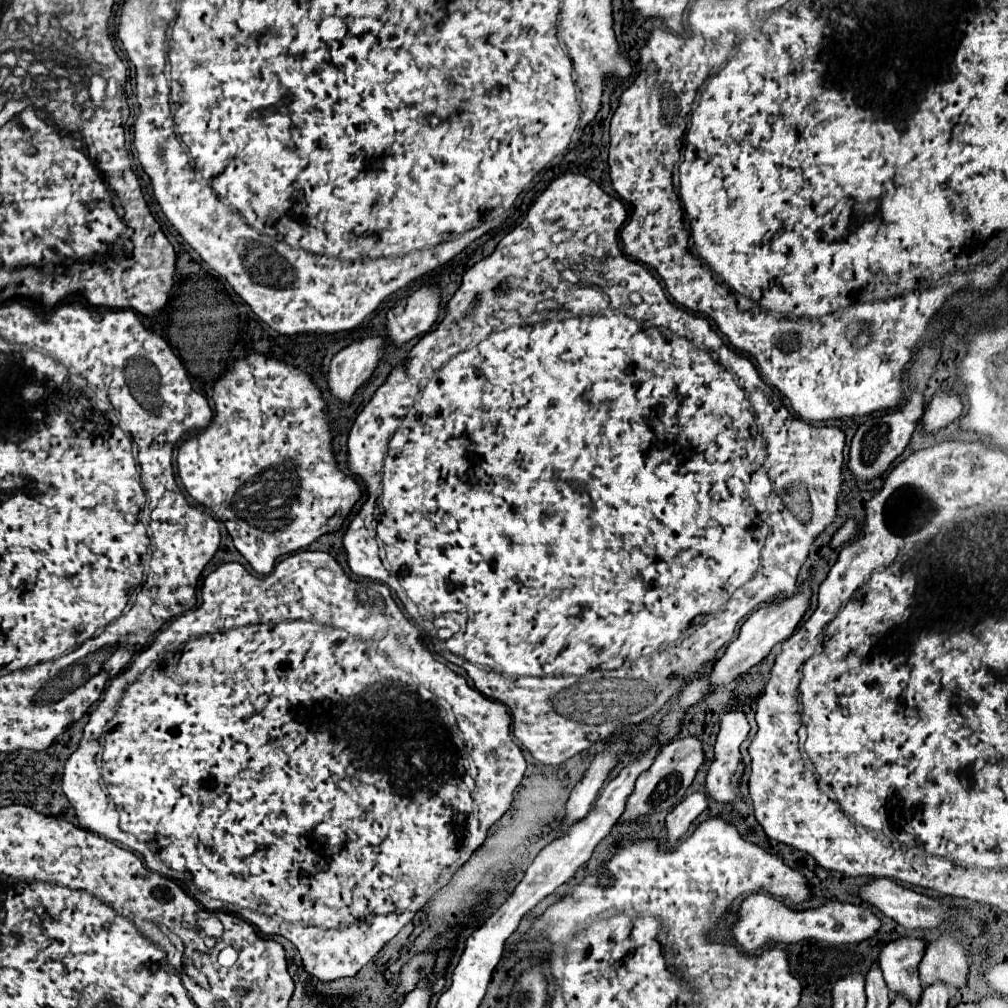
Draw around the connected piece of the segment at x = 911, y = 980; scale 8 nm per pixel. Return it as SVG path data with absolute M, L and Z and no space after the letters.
M901 937L889 941L879 955L879 965L889 991L903 993L913 1005L921 997L919 963L925 955L925 941L913 937Z

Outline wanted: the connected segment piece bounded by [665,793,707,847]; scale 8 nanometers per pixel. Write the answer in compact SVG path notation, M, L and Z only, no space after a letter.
M691 793L685 801L681 801L665 819L667 845L673 847L705 809L707 809L707 797L703 793Z

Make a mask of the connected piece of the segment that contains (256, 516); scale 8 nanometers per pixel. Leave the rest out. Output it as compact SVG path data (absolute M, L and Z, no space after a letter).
M251 353L245 359L237 361L235 367L225 377L221 377L215 383L213 389L215 389L215 393L213 393L213 399L215 399L213 421L207 425L207 429L189 435L181 443L179 453L177 453L177 471L179 471L179 477L181 477L181 483L183 483L185 491L199 505L205 505L213 513L213 517L217 517L219 521L225 523L225 527L227 527L227 531L229 531L235 547L249 561L249 565L259 575L267 575L267 571L275 567L275 563L277 563L279 557L289 555L293 551L299 551L301 547L311 545L325 531L331 531L331 529L325 529L327 527L327 519L331 515L335 515L335 513L341 515L341 517L345 517L351 511L351 507L355 505L355 501L361 497L361 489L359 489L359 485L353 479L349 479L347 475L343 475L335 467L335 459L331 457L331 451L329 451L329 443L331 443L333 435L331 435L331 429L329 429L329 423L327 423L327 417L325 417L327 405L321 399L321 391L311 383L311 377L305 371L301 371L297 367L291 367L291 365L285 365L281 361L275 361L275 359L267 359L265 355L259 355L259 353Z

